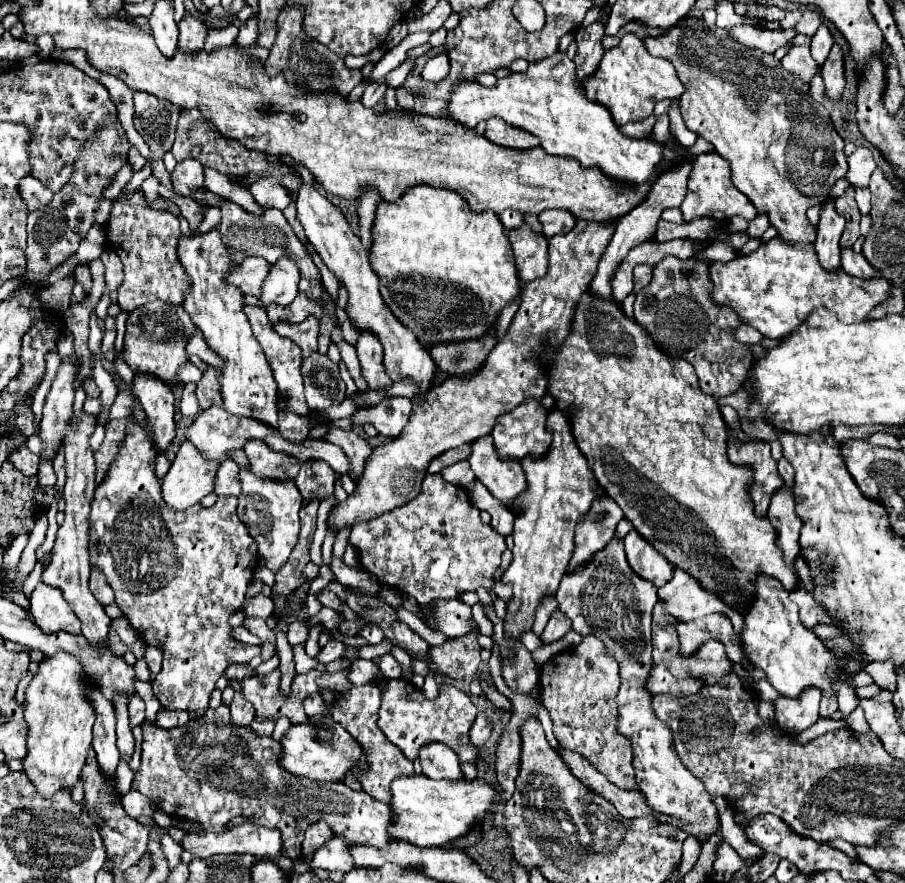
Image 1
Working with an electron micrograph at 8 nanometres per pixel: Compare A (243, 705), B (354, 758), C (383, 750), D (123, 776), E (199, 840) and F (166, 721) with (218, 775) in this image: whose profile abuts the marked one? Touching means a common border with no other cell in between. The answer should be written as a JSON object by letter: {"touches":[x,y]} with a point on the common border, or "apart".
{"A":{"touches":[232,720]},"B":{"touches":[301,776]},"C":{"touches":[373,798]},"D":{"touches":[132,779]},"E":{"touches":[273,828]},"F":{"touches":[172,728]}}

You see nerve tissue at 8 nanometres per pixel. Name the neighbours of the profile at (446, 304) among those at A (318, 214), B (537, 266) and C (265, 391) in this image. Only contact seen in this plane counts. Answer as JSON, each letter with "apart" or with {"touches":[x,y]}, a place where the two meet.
{"A":{"touches":[388,306]},"B":{"touches":[514,258]},"C":"apart"}

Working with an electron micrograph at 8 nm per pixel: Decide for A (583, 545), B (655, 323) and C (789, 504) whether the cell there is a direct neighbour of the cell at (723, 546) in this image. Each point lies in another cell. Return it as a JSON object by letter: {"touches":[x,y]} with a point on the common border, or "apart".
{"A":{"touches":[615,503]},"B":{"touches":[676,358]},"C":{"touches":[776,540]}}

